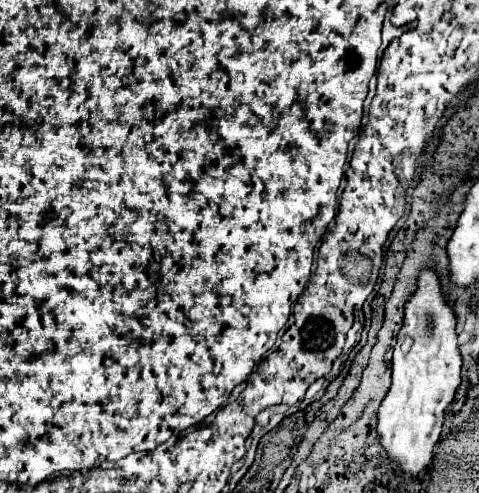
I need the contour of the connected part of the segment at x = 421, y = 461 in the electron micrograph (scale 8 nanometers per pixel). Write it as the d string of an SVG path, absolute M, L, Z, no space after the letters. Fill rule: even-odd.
M435 267L421 269L417 277L417 289L405 303L405 321L393 351L393 385L379 407L379 425L377 425L381 447L387 451L391 459L395 459L403 467L405 473L413 477L419 475L419 471L423 471L427 463L433 459L433 447L441 435L445 409L453 401L455 389L459 387L461 381L461 353L455 327L457 327L457 315L453 305L441 291L437 269Z

